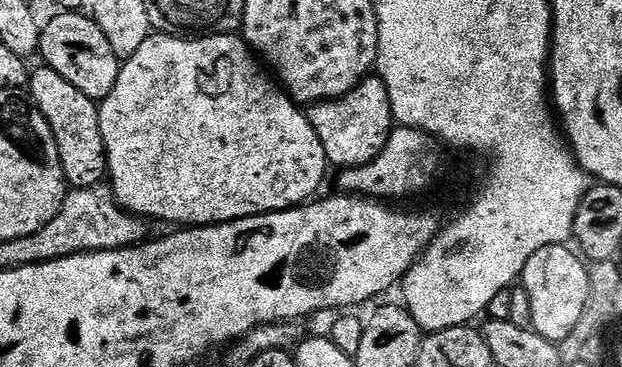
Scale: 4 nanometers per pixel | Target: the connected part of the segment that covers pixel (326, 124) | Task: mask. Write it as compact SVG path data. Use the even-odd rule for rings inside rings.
M378 76L365 78L346 96L333 102L317 102L307 115L314 132L318 132L318 140L322 140L322 148L326 148L329 163L336 168L370 164L370 160L386 148L386 140L390 140L394 129L388 89Z

